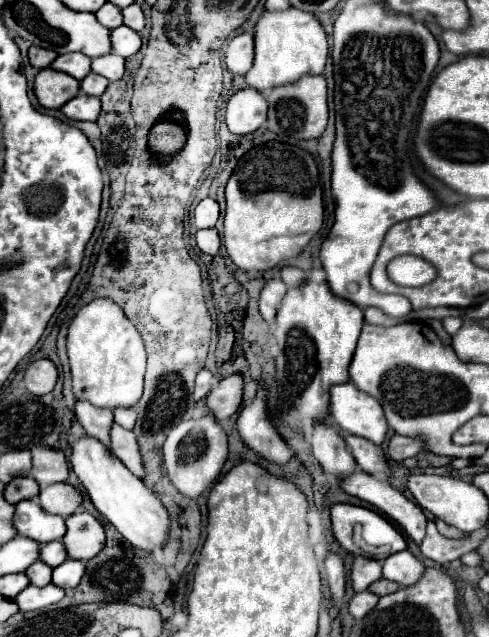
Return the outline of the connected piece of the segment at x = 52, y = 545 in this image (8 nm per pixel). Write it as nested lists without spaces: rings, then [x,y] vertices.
[[[58,540],[44,544],[42,550],[40,550],[40,560],[46,562],[46,564],[50,564],[52,568],[56,568],[58,564],[62,564],[66,558],[68,558],[68,556],[66,556],[66,552],[64,552],[64,544],[58,542]]]

